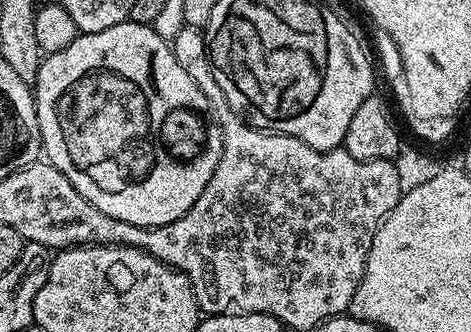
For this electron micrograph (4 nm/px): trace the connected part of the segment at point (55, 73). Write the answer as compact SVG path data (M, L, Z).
M133 21L122 22L113 28L105 28L105 32L93 32L92 34L80 33L78 38L69 44L69 48L61 48L61 52L53 52L46 55L39 63L39 71L33 83L35 95L35 111L37 112L37 124L39 125L39 140L42 153L46 161L57 167L61 173L105 216L117 216L117 220L129 220L129 224L138 226L160 226L169 224L193 204L197 204L197 196L205 192L205 184L209 184L209 176L213 176L213 168L223 155L223 129L217 125L212 118L213 111L205 92L193 84L189 72L177 64L177 56L171 50L171 42L163 39L154 28L154 25L142 26Z

